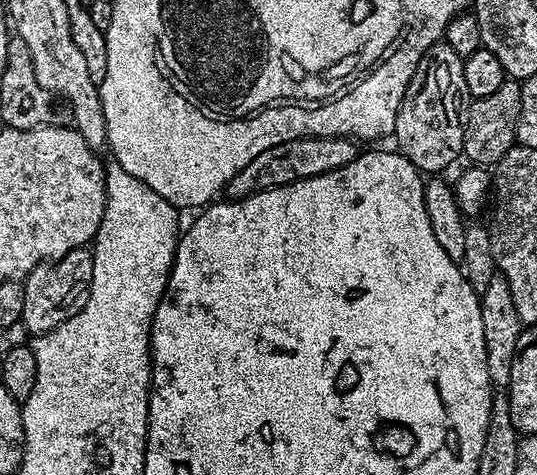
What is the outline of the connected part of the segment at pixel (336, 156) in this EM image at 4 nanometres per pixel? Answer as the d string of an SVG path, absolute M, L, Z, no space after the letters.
M303 137L290 139L286 143L278 143L266 151L262 151L234 179L230 179L226 190L232 199L243 199L274 187L289 185L302 179L310 179L314 175L322 175L330 171L338 171L358 156L358 145L351 137Z

